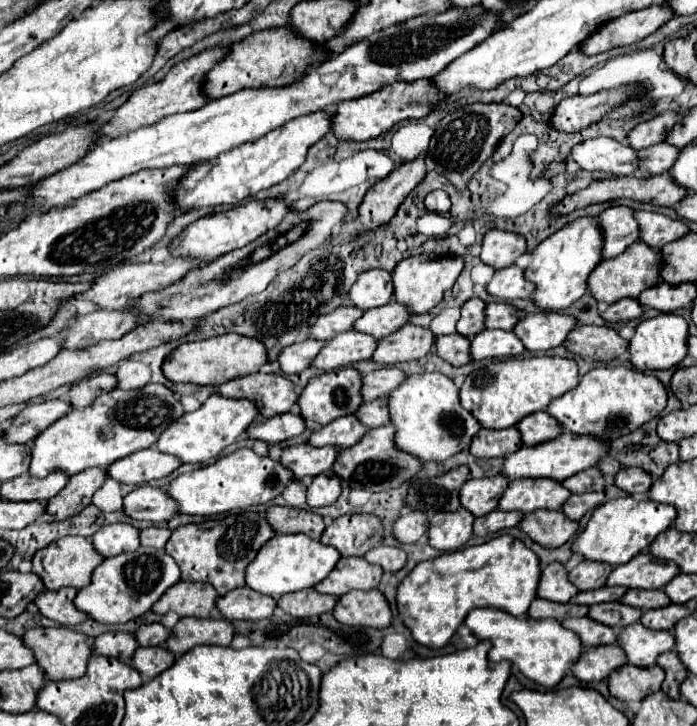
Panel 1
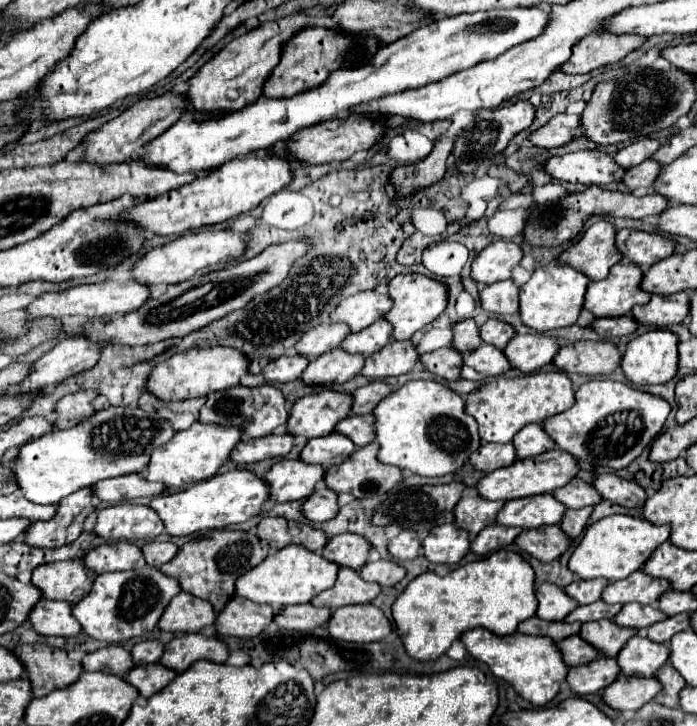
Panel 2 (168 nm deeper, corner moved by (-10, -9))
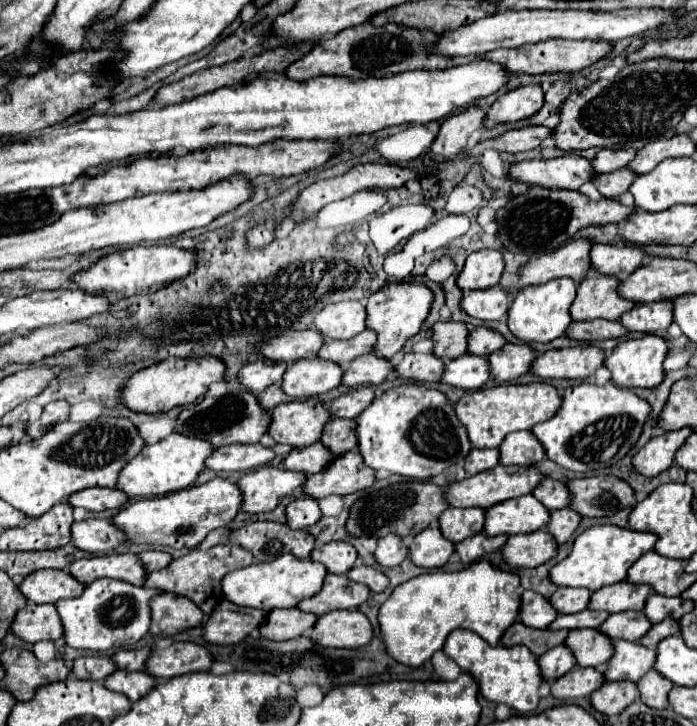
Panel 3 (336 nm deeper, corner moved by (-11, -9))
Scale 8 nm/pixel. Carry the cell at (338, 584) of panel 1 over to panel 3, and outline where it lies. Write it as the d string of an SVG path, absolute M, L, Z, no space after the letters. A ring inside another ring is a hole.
M328 573L324 579L324 587L318 595L304 599L298 603L298 609L324 615L334 609L352 609L362 605L370 595L370 589L366 585L360 585L356 581L348 581L346 575Z

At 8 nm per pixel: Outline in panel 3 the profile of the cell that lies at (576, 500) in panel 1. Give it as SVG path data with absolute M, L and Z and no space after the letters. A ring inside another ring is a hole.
M558 509L558 511L552 511L550 523L548 523L546 529L562 545L562 543L566 543L572 537L572 533L578 529L580 521L582 521L582 517L574 509Z

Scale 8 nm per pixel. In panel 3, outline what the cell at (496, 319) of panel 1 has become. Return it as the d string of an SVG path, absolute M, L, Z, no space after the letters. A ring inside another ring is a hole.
M474 327L468 335L468 351L474 355L490 355L504 347L506 339L488 327Z

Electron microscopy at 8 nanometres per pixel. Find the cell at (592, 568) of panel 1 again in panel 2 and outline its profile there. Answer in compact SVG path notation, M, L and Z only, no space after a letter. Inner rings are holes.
M573 581L571 585L565 587L565 593L575 599L579 605L589 605L601 599L601 593L605 589L607 581Z

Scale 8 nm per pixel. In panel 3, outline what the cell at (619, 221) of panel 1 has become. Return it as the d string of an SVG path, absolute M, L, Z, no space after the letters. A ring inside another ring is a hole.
M572 239L556 251L530 259L518 273L520 287L528 287L530 283L532 285L548 283L558 277L570 277L574 281L584 281L592 269L590 249L592 249L590 239Z

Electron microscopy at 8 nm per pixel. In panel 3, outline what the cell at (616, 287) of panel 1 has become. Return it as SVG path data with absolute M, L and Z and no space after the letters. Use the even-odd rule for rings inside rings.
M588 275L580 287L578 295L570 307L570 315L574 321L590 321L590 319L620 319L628 309L636 303L620 297L618 293L620 279L604 277L604 275ZM622 313L622 315L608 315Z

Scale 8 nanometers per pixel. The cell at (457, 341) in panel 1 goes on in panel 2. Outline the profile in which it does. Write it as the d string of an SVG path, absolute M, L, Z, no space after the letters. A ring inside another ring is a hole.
M445 347L445 349L437 349L433 353L421 355L419 361L425 365L425 369L429 373L435 373L441 379L453 381L453 379L459 379L459 365L463 359L453 347Z

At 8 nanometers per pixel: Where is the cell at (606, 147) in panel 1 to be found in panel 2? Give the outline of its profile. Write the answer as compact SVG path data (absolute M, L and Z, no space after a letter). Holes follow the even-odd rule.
M575 151L563 157L549 157L543 161L543 171L553 179L581 185L605 185L619 181L625 173L625 169L619 169L619 165L601 151Z

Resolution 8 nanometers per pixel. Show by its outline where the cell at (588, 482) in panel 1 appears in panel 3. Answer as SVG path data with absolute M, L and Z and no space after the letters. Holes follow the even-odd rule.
M544 479L534 491L532 495L542 503L546 505L550 511L554 509L564 509L564 507L570 507L570 489L566 483L562 481L552 481L552 479Z

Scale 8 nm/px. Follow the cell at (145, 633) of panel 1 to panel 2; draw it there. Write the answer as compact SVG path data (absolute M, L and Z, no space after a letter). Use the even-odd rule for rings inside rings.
M143 641L131 649L131 657L135 665L157 663L161 655L163 655L163 645L159 641Z

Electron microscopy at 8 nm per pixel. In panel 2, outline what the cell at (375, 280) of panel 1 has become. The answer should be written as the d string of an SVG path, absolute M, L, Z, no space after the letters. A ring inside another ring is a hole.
M363 291L355 297L343 299L331 311L331 321L345 323L351 329L351 333L357 333L369 327L373 321L381 319L383 313L387 313L387 309L391 309L391 301L387 301L387 295L379 295L375 291Z

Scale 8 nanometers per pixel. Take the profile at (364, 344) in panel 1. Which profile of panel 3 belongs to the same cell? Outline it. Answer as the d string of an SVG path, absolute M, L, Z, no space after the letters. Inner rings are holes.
M320 357L294 361L282 379L282 389L294 399L322 395L342 383L342 367Z

